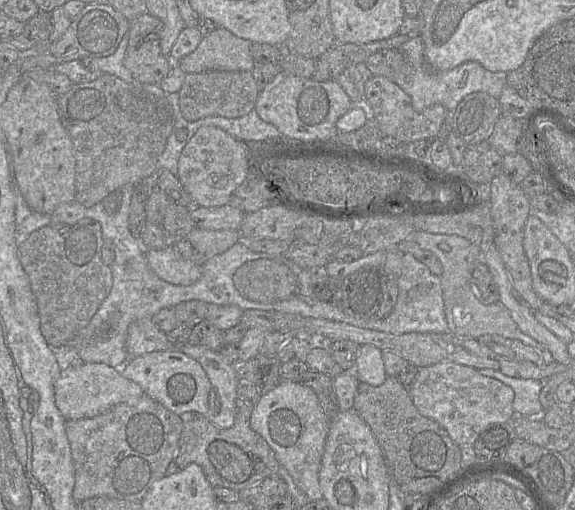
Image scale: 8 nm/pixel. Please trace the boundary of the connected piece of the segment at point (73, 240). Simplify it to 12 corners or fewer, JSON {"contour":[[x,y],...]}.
{"contour":[[50,223],[18,257],[52,348],[112,288],[100,223]]}

